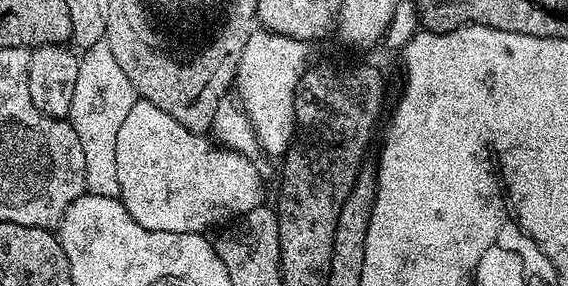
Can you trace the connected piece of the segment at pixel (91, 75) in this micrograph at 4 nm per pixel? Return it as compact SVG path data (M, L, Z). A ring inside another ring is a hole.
M105 38L93 46L85 49L79 56L79 69L77 70L77 87L73 90L73 106L69 117L73 130L77 130L77 138L81 142L81 150L85 154L85 182L87 192L92 196L119 195L117 182L117 133L121 130L129 110L133 110L137 93L133 82L125 78L125 70L117 66L117 58L113 58L113 50L109 50L109 42Z

